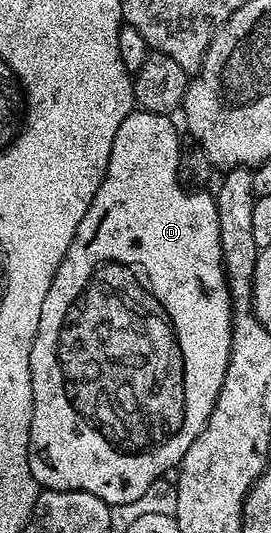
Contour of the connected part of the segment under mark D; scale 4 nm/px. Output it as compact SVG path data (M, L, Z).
M140 109L123 117L123 125L119 125L115 133L113 156L111 161L107 161L107 173L87 213L83 213L79 229L75 229L75 237L51 281L51 289L47 289L47 297L43 297L43 313L39 313L39 329L31 345L33 412L29 464L35 481L51 491L91 493L112 506L139 502L156 479L168 476L168 471L172 472L180 464L187 449L191 449L191 441L195 441L195 437L199 437L207 425L231 357L233 302L229 296L229 283L225 279L225 264L221 261L217 201L205 189L186 189L177 178L181 135L173 121L168 115Z

